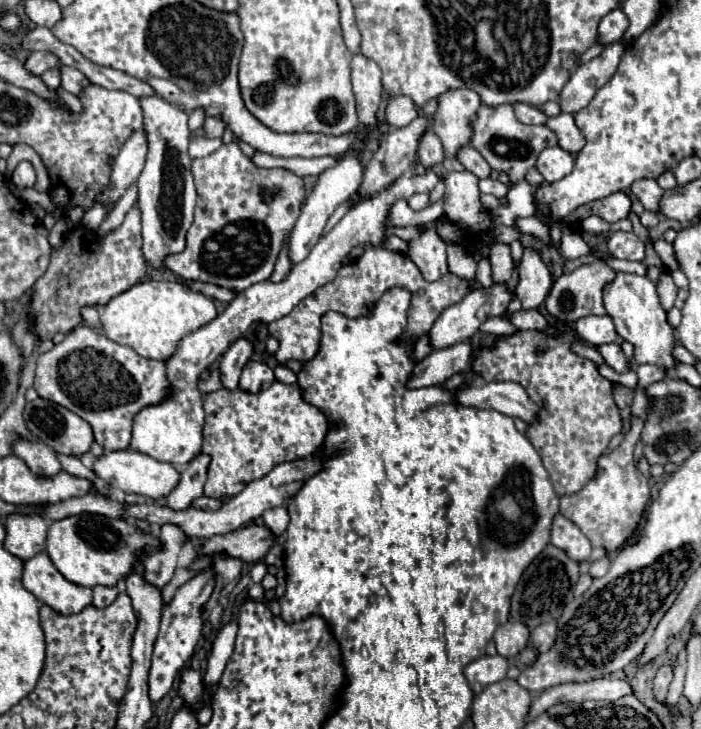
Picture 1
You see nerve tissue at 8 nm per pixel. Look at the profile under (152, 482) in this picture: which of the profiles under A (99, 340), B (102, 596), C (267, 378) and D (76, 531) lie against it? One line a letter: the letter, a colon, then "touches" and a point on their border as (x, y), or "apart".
A: touches (116, 450)
B: apart
C: apart
D: apart

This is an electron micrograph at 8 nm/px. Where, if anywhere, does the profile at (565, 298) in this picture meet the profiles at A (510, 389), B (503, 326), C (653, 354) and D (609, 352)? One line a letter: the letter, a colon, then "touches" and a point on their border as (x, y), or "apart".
A: apart
B: apart
C: touches (603, 293)
D: apart

